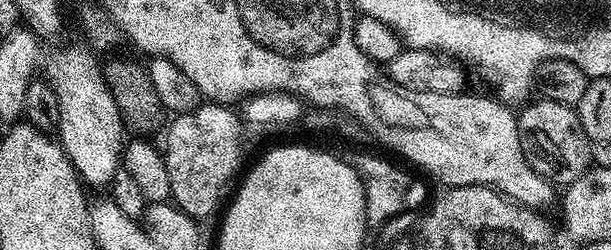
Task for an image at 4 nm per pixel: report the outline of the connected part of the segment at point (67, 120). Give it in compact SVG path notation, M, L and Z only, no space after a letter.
M71 54L52 68L49 81L57 92L58 142L88 187L106 187L121 168L125 119L111 94L108 79L103 77L100 63L85 54Z

